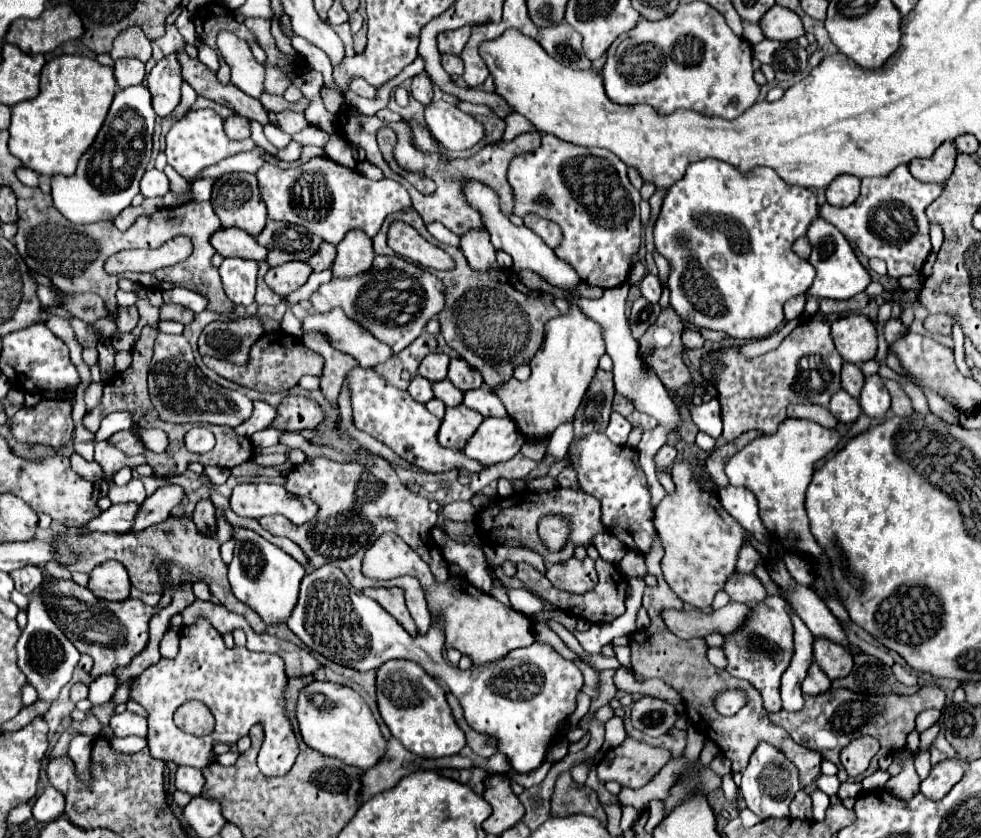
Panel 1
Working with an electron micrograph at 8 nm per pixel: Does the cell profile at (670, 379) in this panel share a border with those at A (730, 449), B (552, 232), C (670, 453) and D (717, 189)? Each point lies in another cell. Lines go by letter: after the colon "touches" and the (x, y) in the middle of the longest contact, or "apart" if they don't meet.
A: apart
B: apart
C: apart
D: touches (677, 314)

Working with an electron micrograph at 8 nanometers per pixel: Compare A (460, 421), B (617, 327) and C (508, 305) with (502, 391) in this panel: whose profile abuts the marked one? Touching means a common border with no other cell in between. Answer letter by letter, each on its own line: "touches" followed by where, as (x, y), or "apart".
A: apart
B: touches (592, 321)
C: touches (543, 337)

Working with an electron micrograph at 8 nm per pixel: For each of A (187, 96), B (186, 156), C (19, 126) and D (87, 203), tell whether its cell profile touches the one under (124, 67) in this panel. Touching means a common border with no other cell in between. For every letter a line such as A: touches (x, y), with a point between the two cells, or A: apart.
A: apart
B: apart
C: touches (115, 79)
D: touches (130, 85)

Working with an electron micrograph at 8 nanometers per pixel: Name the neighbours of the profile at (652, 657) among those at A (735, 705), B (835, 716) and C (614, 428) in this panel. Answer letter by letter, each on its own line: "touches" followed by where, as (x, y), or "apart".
A: touches (738, 710)
B: touches (793, 737)
C: apart

